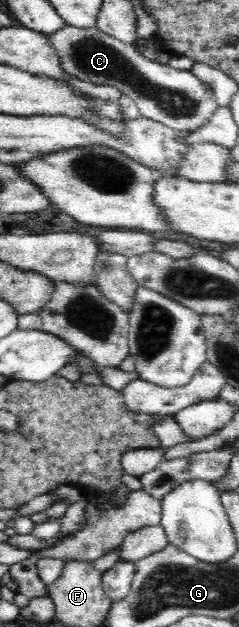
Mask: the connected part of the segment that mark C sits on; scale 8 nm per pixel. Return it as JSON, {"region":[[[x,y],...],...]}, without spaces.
{"region":[[[66,24],[61,30],[49,34],[49,39],[61,59],[63,81],[69,80],[69,76],[75,76],[86,82],[113,86],[136,102],[140,116],[160,122],[173,130],[185,130],[188,133],[199,130],[211,120],[223,102],[191,69],[177,70],[171,68],[169,63],[159,64],[145,58],[135,44],[127,44],[99,32],[96,26],[77,28]]]}

